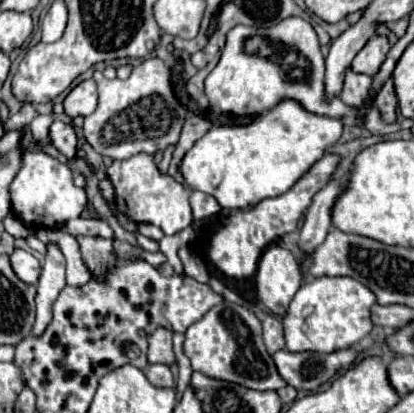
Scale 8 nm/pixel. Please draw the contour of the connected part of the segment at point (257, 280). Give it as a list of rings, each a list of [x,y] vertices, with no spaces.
[[[270,244],[260,256],[254,276],[254,290],[260,302],[282,318],[300,286],[302,272],[296,258],[280,244]]]

